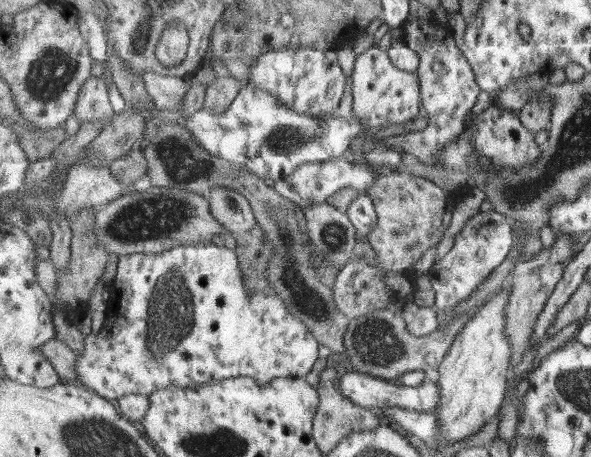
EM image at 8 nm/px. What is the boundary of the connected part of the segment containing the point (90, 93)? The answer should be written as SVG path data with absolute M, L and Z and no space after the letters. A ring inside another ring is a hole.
M90 76L79 93L79 107L75 109L75 116L81 124L92 120L102 120L106 124L116 116L110 108L108 88L102 78Z

